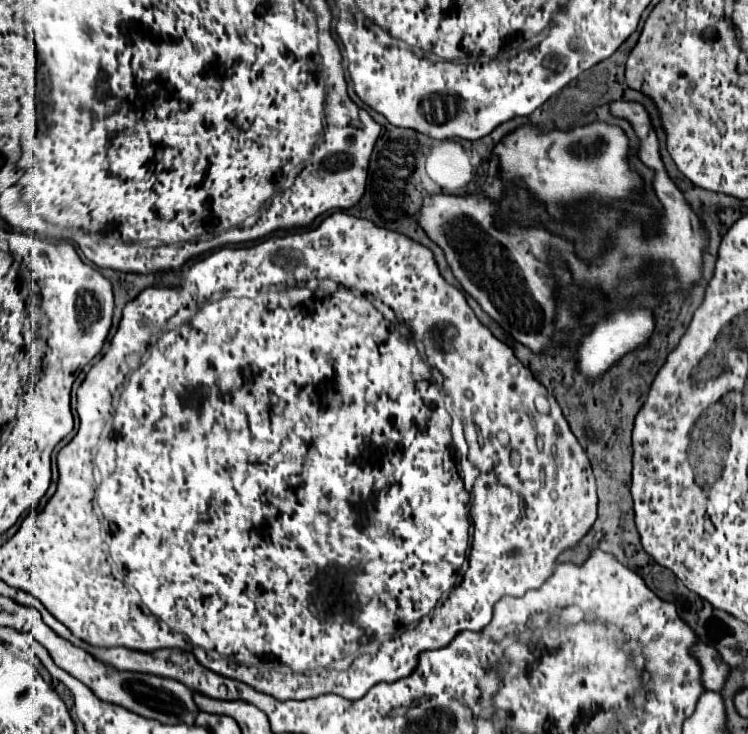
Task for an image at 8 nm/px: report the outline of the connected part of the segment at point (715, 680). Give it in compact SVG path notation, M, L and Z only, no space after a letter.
M705 643L695 645L693 655L697 657L697 661L701 661L705 689L719 693L725 687L727 677L731 675L729 665L723 661L723 657L717 653L717 649L713 649L711 645L705 645Z

